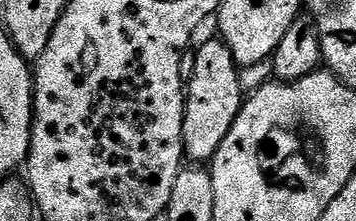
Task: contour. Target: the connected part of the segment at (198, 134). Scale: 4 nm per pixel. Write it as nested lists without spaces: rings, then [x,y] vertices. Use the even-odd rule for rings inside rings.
[[[214,39],[199,45],[196,46],[197,54],[193,57],[193,74],[190,77],[188,74],[187,77],[183,143],[185,156],[190,162],[209,163],[219,151],[219,143],[227,139],[227,131],[231,131],[231,123],[235,123],[239,115],[243,94],[240,89],[238,63],[225,42]]]

